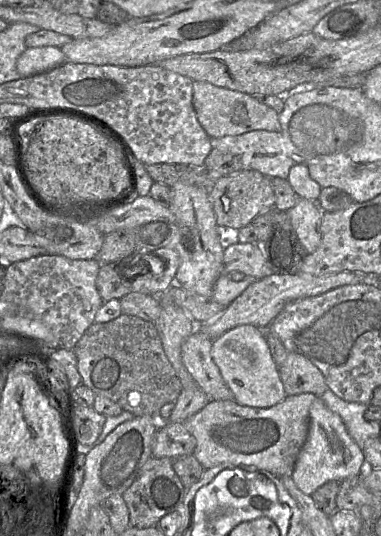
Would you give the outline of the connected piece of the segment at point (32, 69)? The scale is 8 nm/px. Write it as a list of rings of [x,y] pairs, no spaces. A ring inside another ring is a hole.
[[[56,46],[27,48],[17,60],[17,71],[23,77],[30,77],[66,62],[62,50]]]

